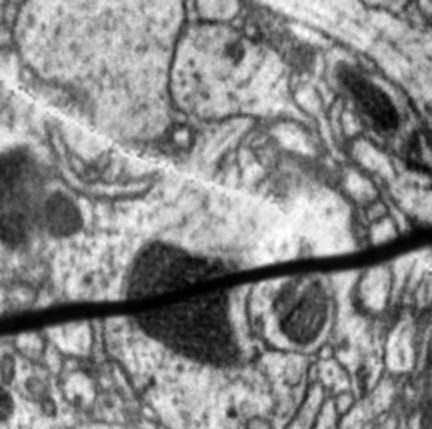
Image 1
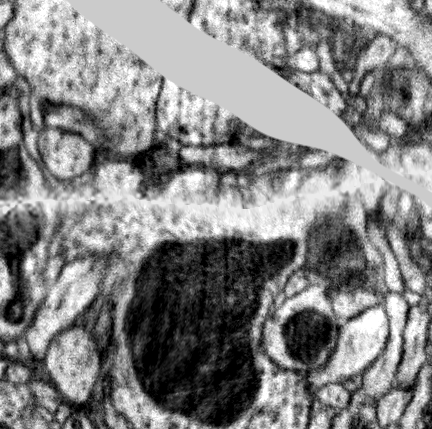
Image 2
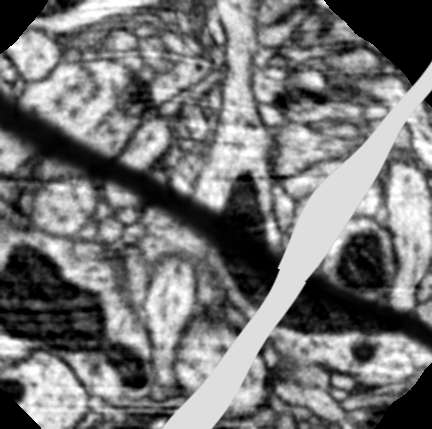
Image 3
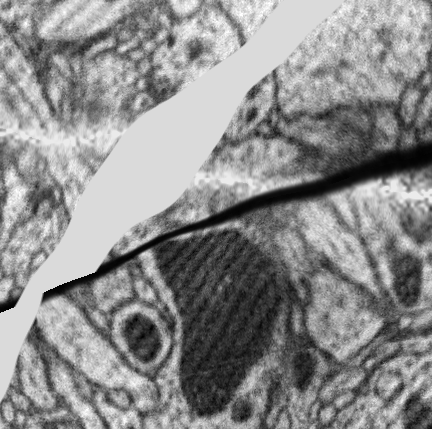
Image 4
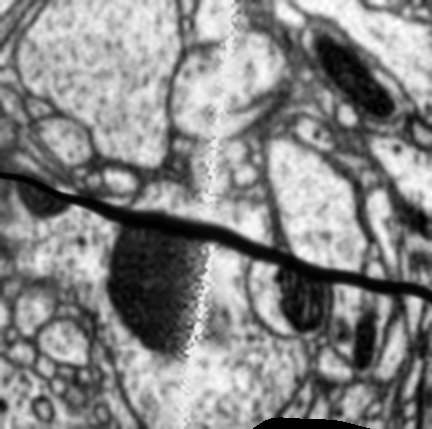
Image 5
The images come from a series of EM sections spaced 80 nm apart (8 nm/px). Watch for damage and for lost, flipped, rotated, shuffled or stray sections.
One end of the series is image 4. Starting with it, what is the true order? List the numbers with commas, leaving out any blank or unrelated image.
4, 3, 2, 1, 5

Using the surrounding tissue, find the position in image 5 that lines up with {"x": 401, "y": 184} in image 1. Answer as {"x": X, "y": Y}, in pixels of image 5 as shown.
{"x": 400, "y": 162}

